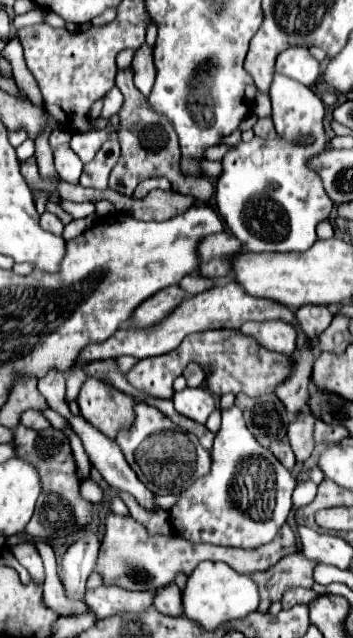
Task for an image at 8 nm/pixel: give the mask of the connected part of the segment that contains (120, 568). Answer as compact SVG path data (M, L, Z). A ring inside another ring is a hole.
M109 511L105 517L105 533L97 555L95 573L103 577L105 585L117 585L127 591L157 591L161 587L175 583L175 577L179 573L191 575L193 569L205 559L223 561L235 571L251 575L257 571L267 571L281 557L295 551L297 551L295 533L287 523L283 525L283 531L279 531L279 535L271 543L267 543L267 547L259 547L259 551L243 551L243 549L217 547L217 545L205 545L205 543L193 545L183 541L179 535L163 535L163 533L151 535L147 527L135 521L131 515L117 515Z

